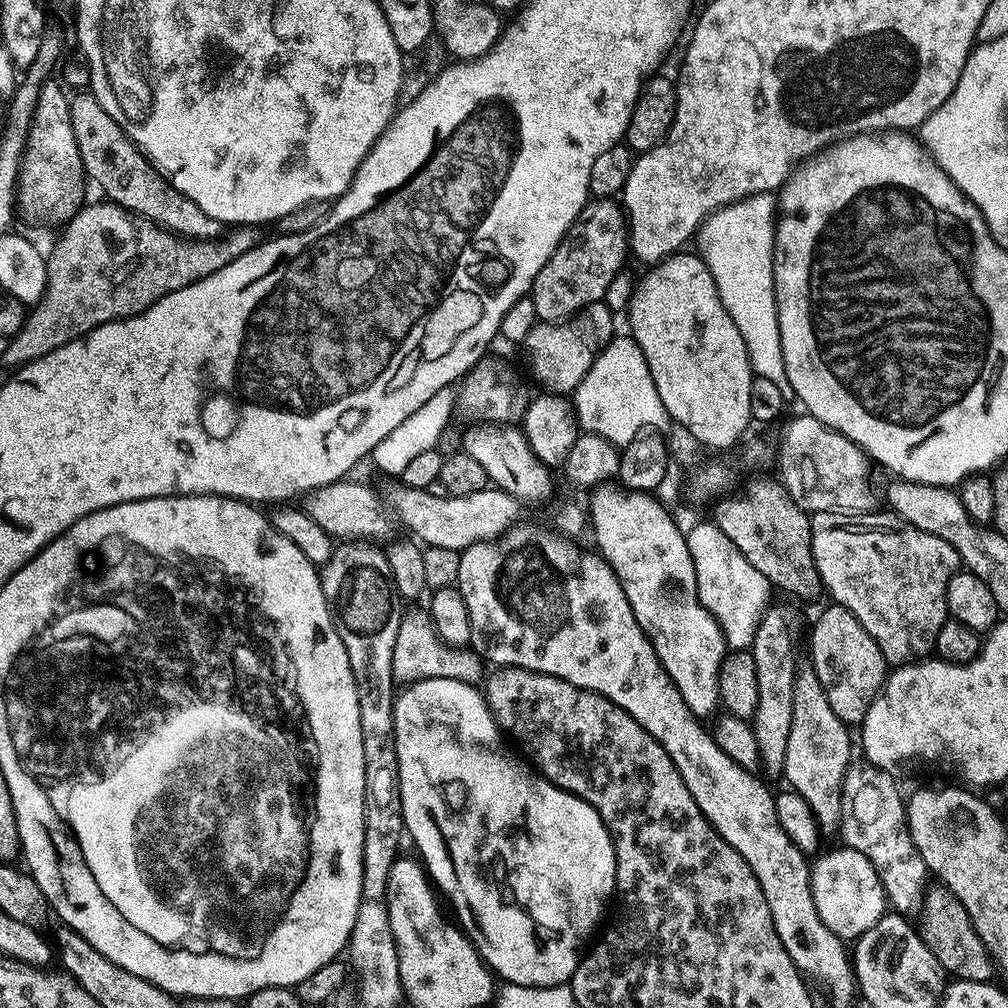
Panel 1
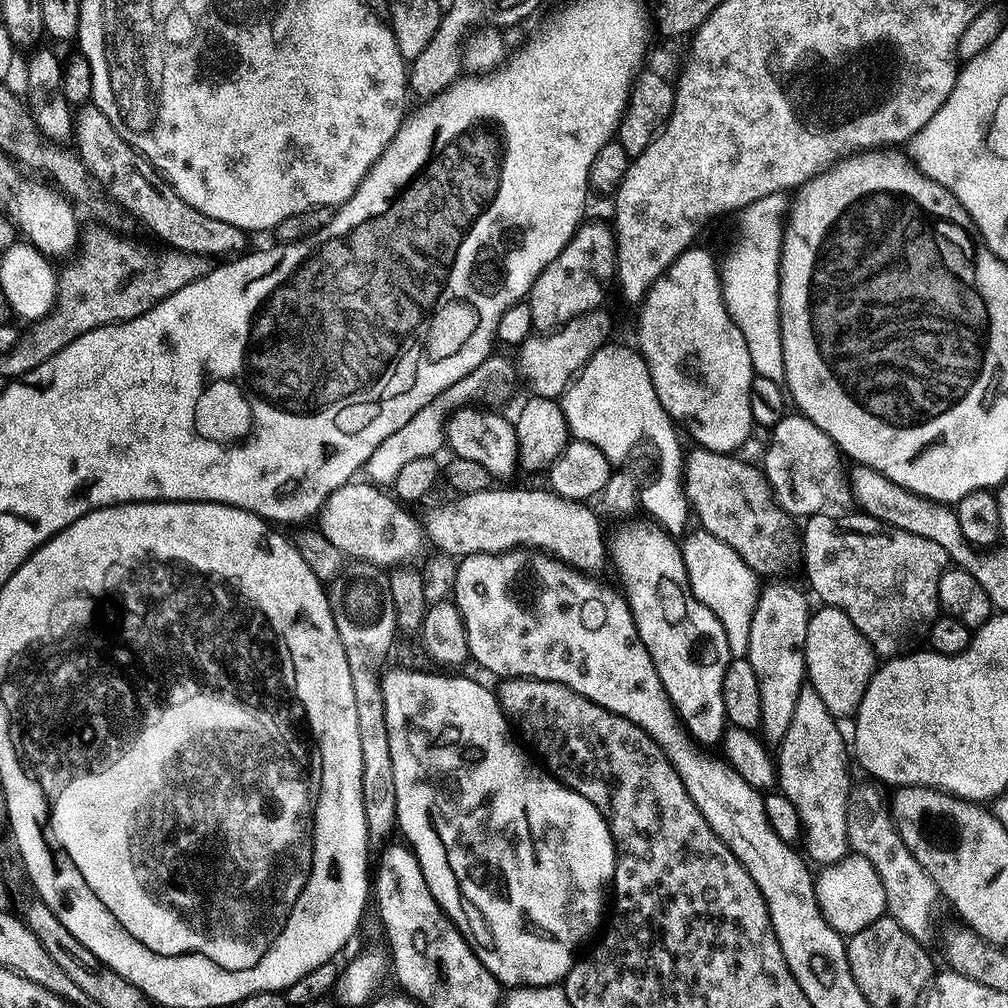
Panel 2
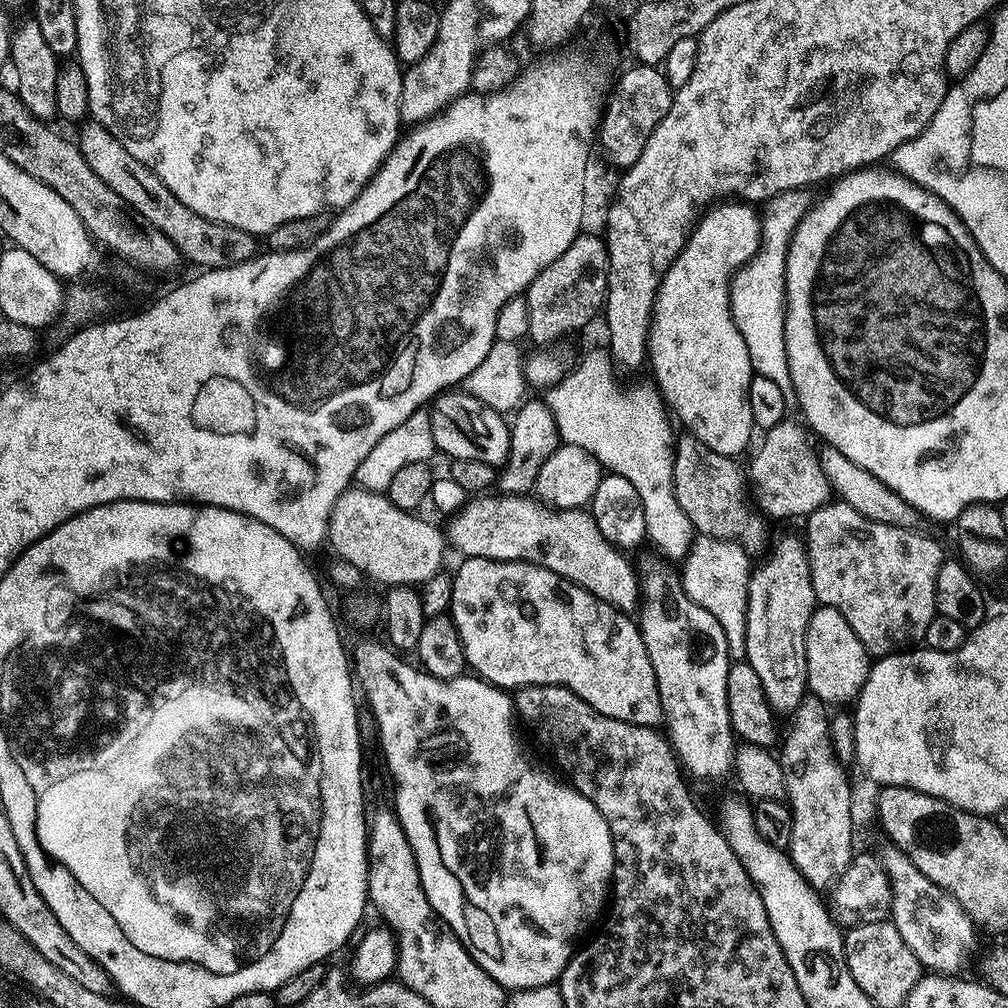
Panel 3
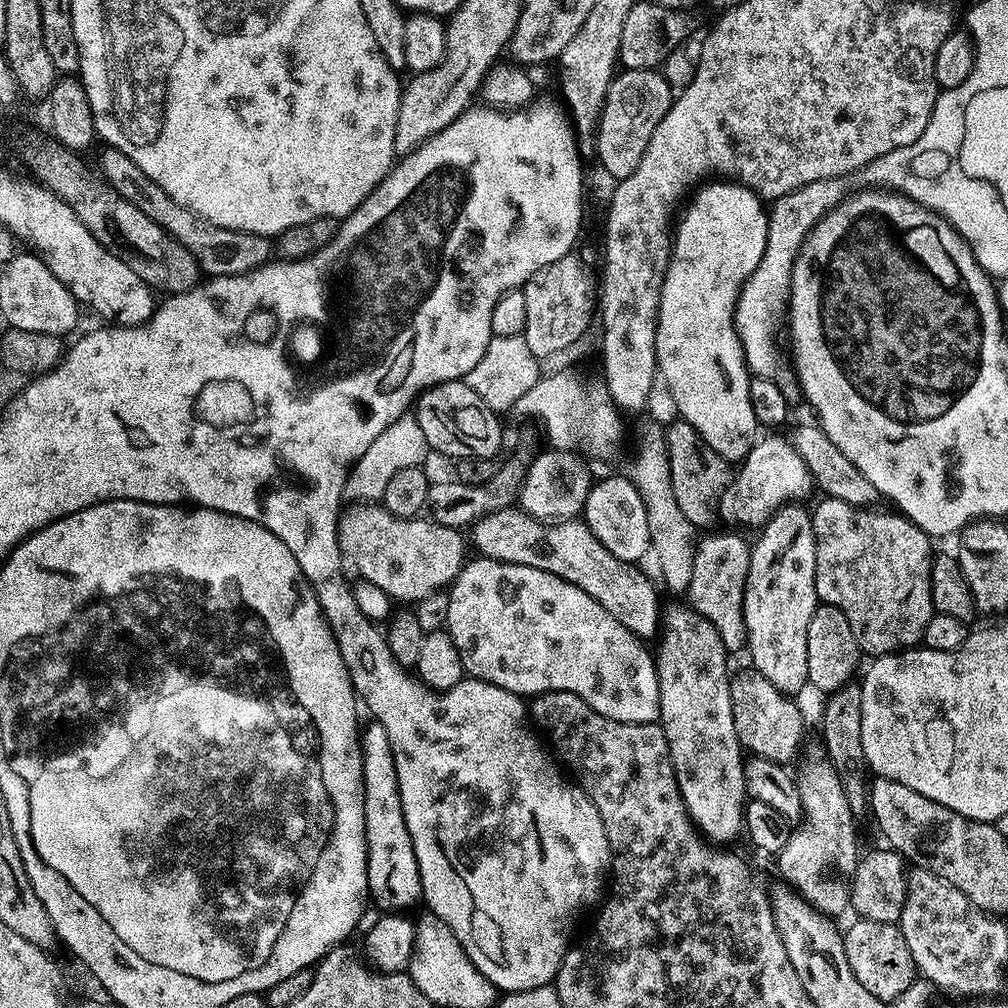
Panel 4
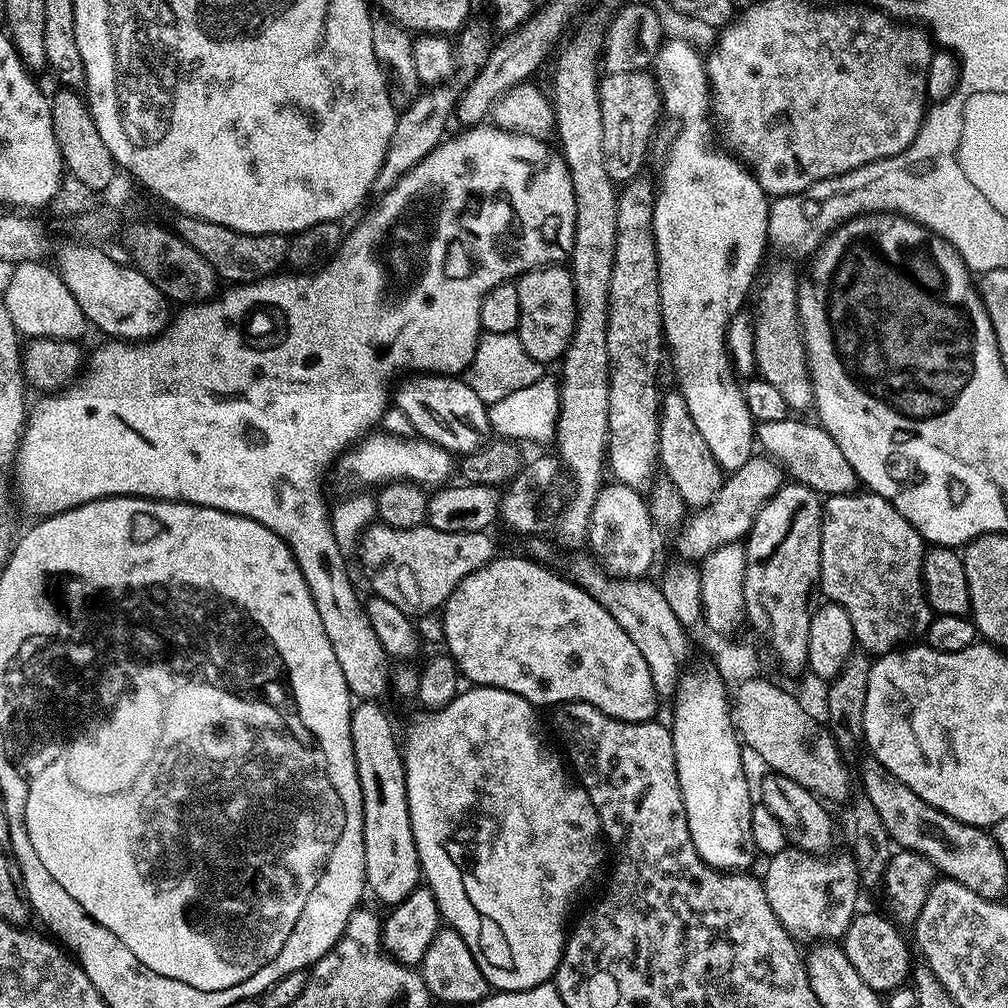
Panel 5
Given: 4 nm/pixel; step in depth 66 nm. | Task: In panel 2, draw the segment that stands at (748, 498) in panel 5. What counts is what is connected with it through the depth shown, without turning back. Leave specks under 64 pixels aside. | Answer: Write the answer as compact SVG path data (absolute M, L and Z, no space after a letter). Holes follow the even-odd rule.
M786 414L776 423L776 427L771 429L772 445L768 448L768 453L764 456L762 471L768 477L769 486L776 490L784 488L789 484L792 492L796 495L796 500L783 501L784 509L793 518L807 518L823 513L827 504L844 504L853 499L853 490L850 487L849 477L845 474L842 452L837 444L825 434L814 422L807 420L805 416L799 414Z

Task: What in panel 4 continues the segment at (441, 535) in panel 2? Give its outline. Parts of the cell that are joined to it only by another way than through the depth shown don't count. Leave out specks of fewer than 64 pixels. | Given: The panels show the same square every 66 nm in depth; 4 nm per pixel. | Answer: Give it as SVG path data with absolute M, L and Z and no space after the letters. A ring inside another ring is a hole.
M519 507L499 508L496 512L486 512L471 525L472 540L476 543L476 548L481 557L489 560L504 560L507 564L525 564L534 566L538 570L546 570L574 586L578 590L586 590L594 602L606 606L622 626L626 626L635 636L646 638L650 635L655 626L656 618L660 614L660 608L656 605L656 592L652 589L652 584L639 572L636 566L624 563L610 554L602 542L598 540L588 529L583 519L561 520L559 522L541 522L529 516L527 512Z

